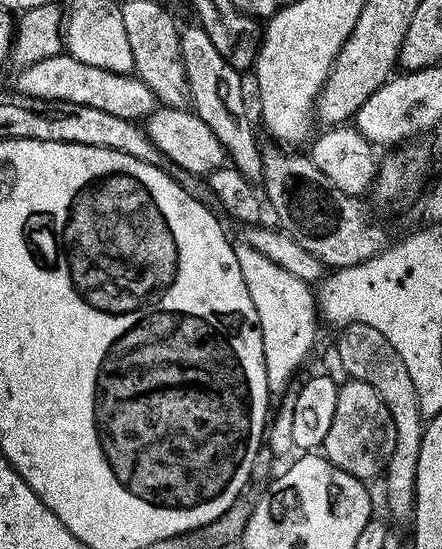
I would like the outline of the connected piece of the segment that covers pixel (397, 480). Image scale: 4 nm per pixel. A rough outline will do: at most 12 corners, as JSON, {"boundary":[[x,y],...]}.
{"boundary":[[375,327],[335,341],[342,370],[371,383],[395,423],[385,465],[388,516],[417,507],[425,425],[403,359]]}

